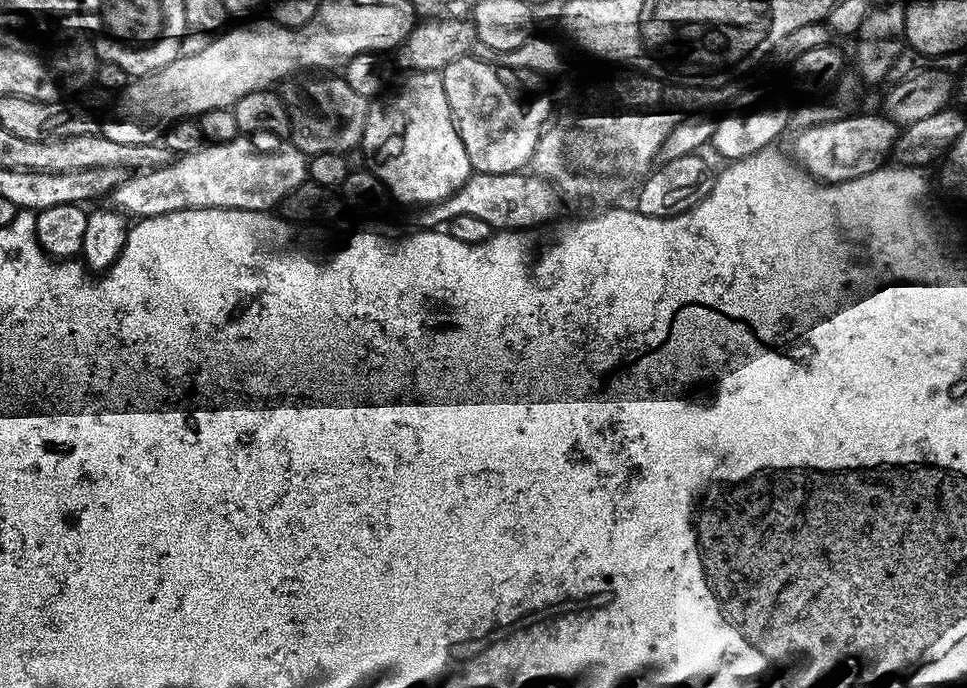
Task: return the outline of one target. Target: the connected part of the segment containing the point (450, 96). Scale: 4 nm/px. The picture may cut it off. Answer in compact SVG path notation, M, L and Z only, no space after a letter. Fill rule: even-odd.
M469 54L450 62L450 66L444 68L442 79L452 120L462 138L462 146L466 146L466 154L473 169L490 174L527 169L534 154L534 146L538 146L538 138L548 127L554 112L552 96L544 85L545 77L530 68L509 68L491 60L481 60L479 55Z

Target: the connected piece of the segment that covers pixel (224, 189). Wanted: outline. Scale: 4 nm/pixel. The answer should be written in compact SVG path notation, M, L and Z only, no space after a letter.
M265 132L240 134L235 140L205 143L194 154L176 156L172 163L161 168L149 168L129 175L132 177L122 179L110 192L110 204L132 218L161 216L187 208L233 208L267 212L275 209L280 200L290 194L290 190L309 179L308 163L309 157L300 152L291 139Z

